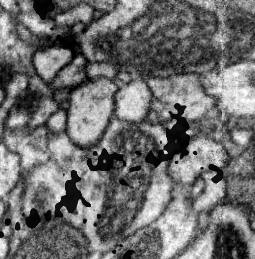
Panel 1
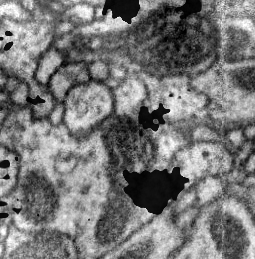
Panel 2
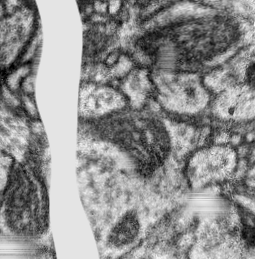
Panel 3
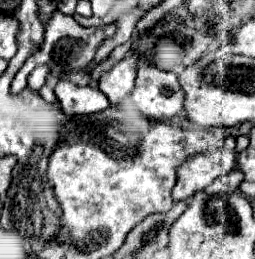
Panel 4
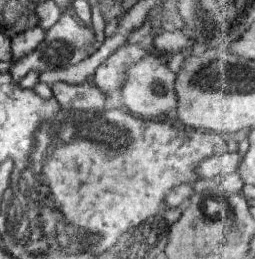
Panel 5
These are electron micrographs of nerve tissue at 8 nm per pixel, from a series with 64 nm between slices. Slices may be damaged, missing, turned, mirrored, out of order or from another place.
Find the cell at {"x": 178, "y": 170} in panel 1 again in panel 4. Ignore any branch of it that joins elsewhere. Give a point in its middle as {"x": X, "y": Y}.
{"x": 197, "y": 173}

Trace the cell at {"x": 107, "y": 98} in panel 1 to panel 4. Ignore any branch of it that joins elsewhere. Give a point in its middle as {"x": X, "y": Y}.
{"x": 75, "y": 100}

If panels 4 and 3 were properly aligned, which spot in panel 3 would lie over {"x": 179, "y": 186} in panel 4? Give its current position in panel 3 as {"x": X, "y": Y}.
{"x": 192, "y": 184}

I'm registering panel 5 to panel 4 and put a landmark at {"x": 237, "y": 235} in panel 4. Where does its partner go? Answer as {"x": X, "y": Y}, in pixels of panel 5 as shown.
{"x": 237, "y": 235}

